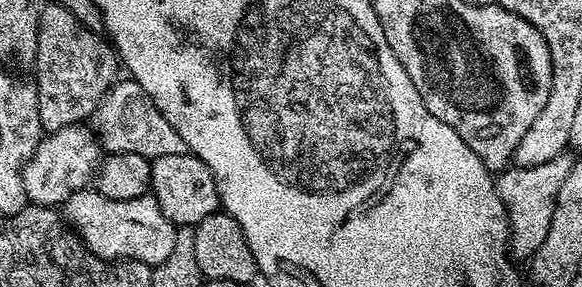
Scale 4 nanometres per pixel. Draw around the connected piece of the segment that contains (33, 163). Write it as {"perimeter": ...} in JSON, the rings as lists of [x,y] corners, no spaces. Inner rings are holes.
{"perimeter":[[[87,124],[67,125],[44,135],[40,145],[23,167],[23,178],[28,184],[25,193],[31,204],[49,207],[63,206],[70,195],[93,184],[102,160],[102,148],[96,134]]]}

